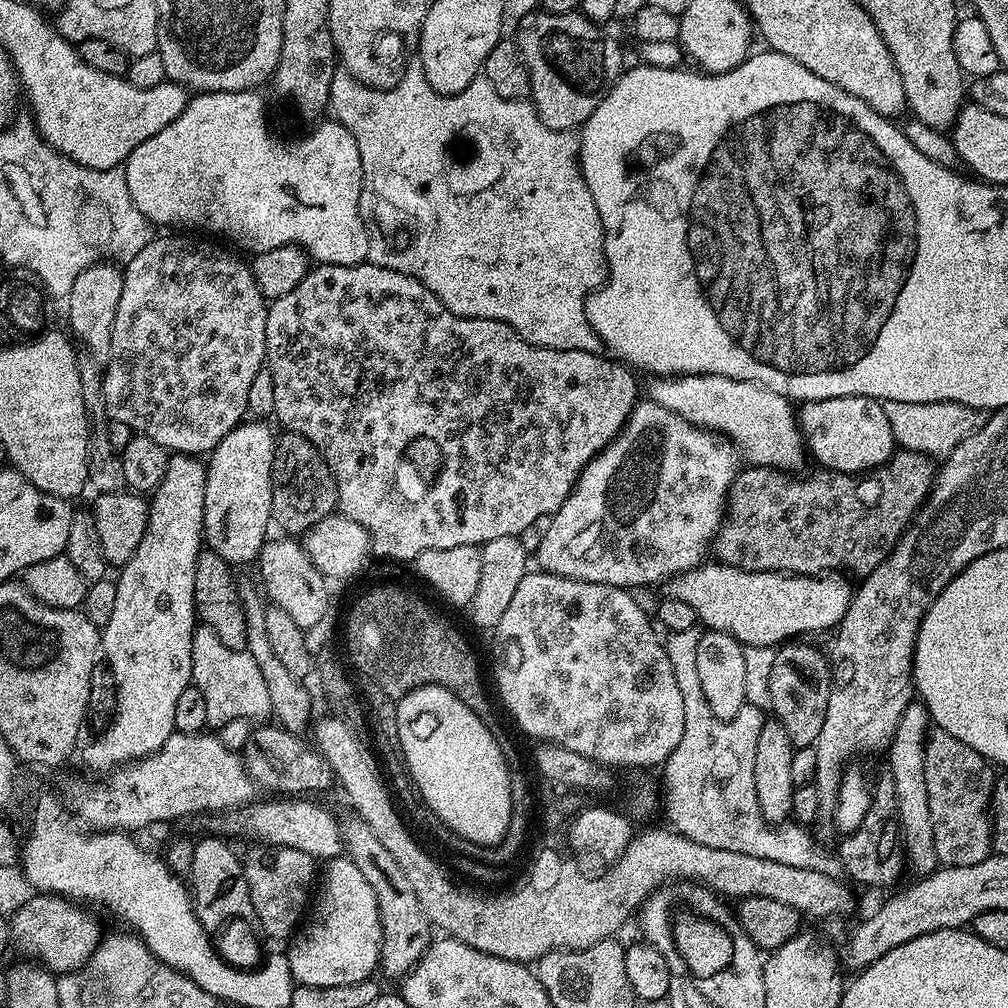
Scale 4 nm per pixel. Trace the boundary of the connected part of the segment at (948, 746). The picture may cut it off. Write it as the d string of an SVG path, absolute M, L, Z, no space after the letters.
M933 727L929 731L928 741L924 743L924 757L926 758L924 767L926 794L930 794L930 822L934 826L934 850L937 861L949 868L974 866L978 862L982 862L987 856L993 855L990 809L997 777L993 765L985 760L982 754L978 754L978 750L966 746L966 742L958 742L958 738L954 738L954 734L938 727Z

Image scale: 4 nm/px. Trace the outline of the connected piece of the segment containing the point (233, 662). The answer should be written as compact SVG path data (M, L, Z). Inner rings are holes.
M203 626L197 627L192 639L192 684L202 690L206 698L209 729L220 730L216 728L231 720L260 722L272 711L270 690L266 690L266 681L262 679L262 670L258 670L258 662L254 662L246 650L228 648L214 630Z

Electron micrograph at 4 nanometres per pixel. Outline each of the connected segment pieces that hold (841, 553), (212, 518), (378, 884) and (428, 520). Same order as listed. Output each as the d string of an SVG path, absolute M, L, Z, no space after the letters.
M903 450L893 451L885 464L870 472L816 470L820 472L810 473L805 480L800 474L781 472L779 468L745 469L728 492L724 523L712 542L711 551L719 563L747 572L786 572L794 576L841 572L856 578L871 574L892 553L927 500L938 471L933 457Z
M241 422L237 428L230 430L230 434L218 442L206 460L208 477L204 499L204 540L210 551L221 556L229 566L248 564L251 560L253 563L269 539L268 528L272 524L272 467L278 436L275 431L272 433L271 423L248 423Z
M352 818L349 824L343 825L342 831L347 859L352 860L354 866L358 866L358 870L362 870L362 875L366 877L366 882L370 882L374 896L378 898L378 910L382 922L379 971L385 972L388 976L403 978L418 963L428 945L432 943L434 925L426 918L418 902L418 894L414 894L414 886L410 886L402 866L398 866L398 862L394 862L394 857L390 855L390 850L386 850L386 846L378 842L374 830L370 830L370 826L366 826L364 820Z
M371 262L363 264L321 264L313 267L306 274L306 278L302 278L302 282L298 282L298 286L294 286L294 290L290 290L290 294L282 294L282 298L269 303L268 317L266 318L266 371L274 378L275 423L277 425L280 423L279 427L281 429L302 434L302 438L306 438L319 450L322 458L328 463L330 470L334 474L336 503L339 511L346 518L359 522L367 530L371 540L371 551L380 558L384 553L392 552L392 540L396 540L396 532L504 532L507 536L520 536L541 515L546 518L556 512L576 487L576 480L584 472L586 465L606 445L615 440L617 434L624 428L624 423L628 420L629 414L632 413L638 403L640 394L638 394L638 386L631 373L633 371L627 365L611 359L608 359L608 361L603 356L605 355L588 351L562 351L538 347L528 340L523 340L509 324L501 320L483 320L482 318L456 316L415 276L407 276L398 270L383 268Z

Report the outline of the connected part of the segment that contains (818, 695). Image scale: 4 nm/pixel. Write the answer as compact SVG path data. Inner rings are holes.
M785 642L776 648L766 699L772 703L771 715L785 728L793 749L811 748L822 731L826 706L830 698L830 660L808 642Z

